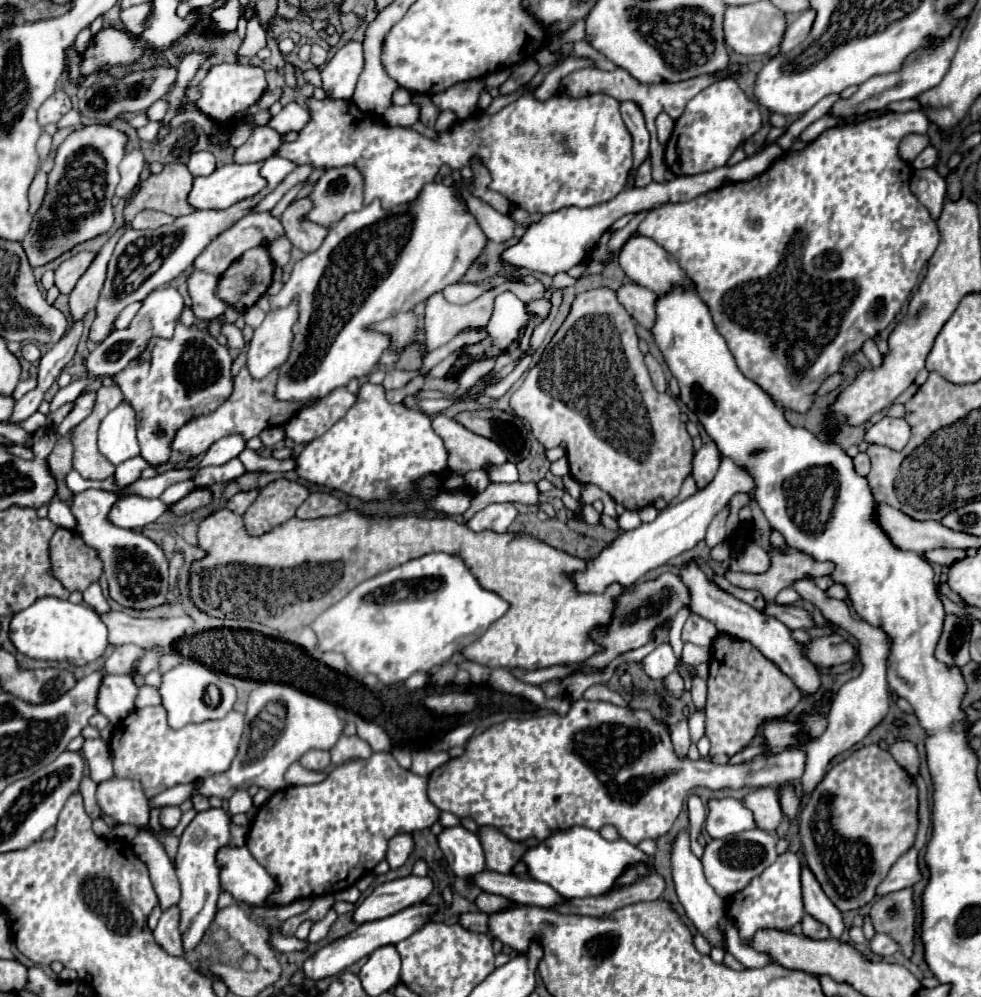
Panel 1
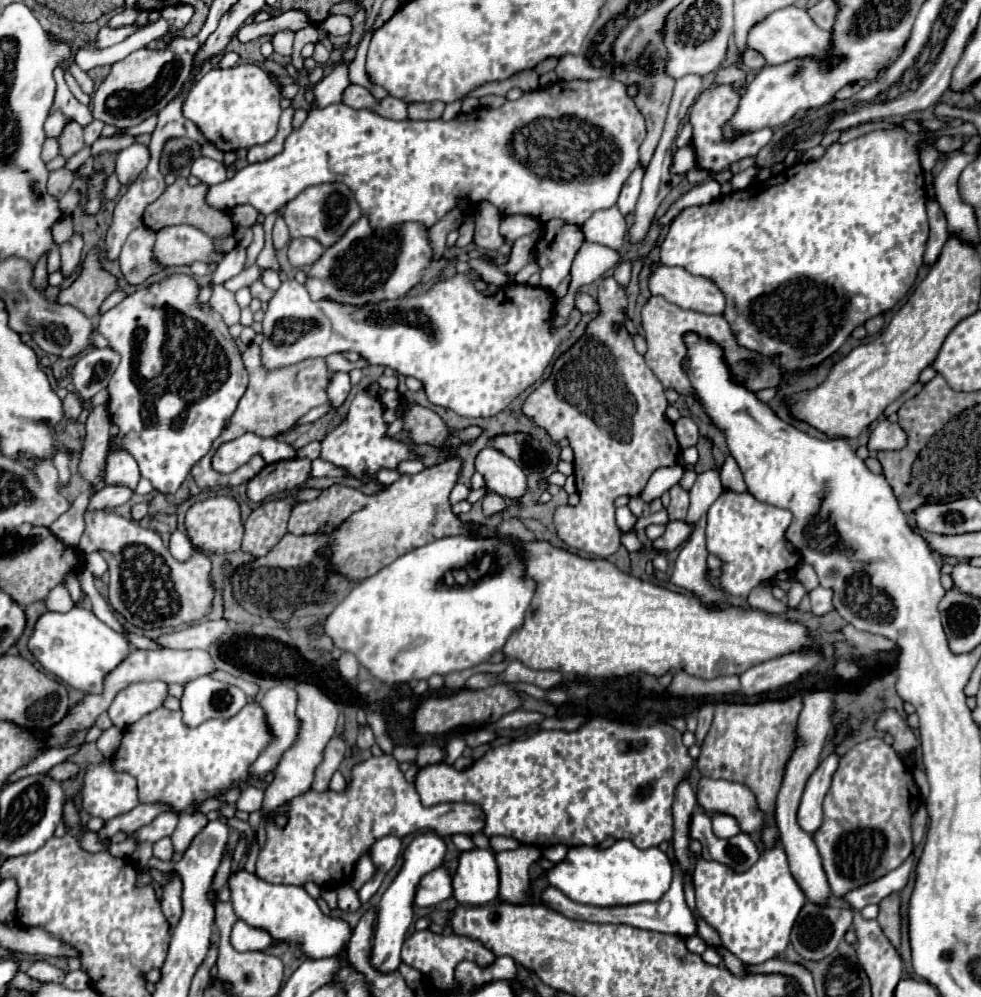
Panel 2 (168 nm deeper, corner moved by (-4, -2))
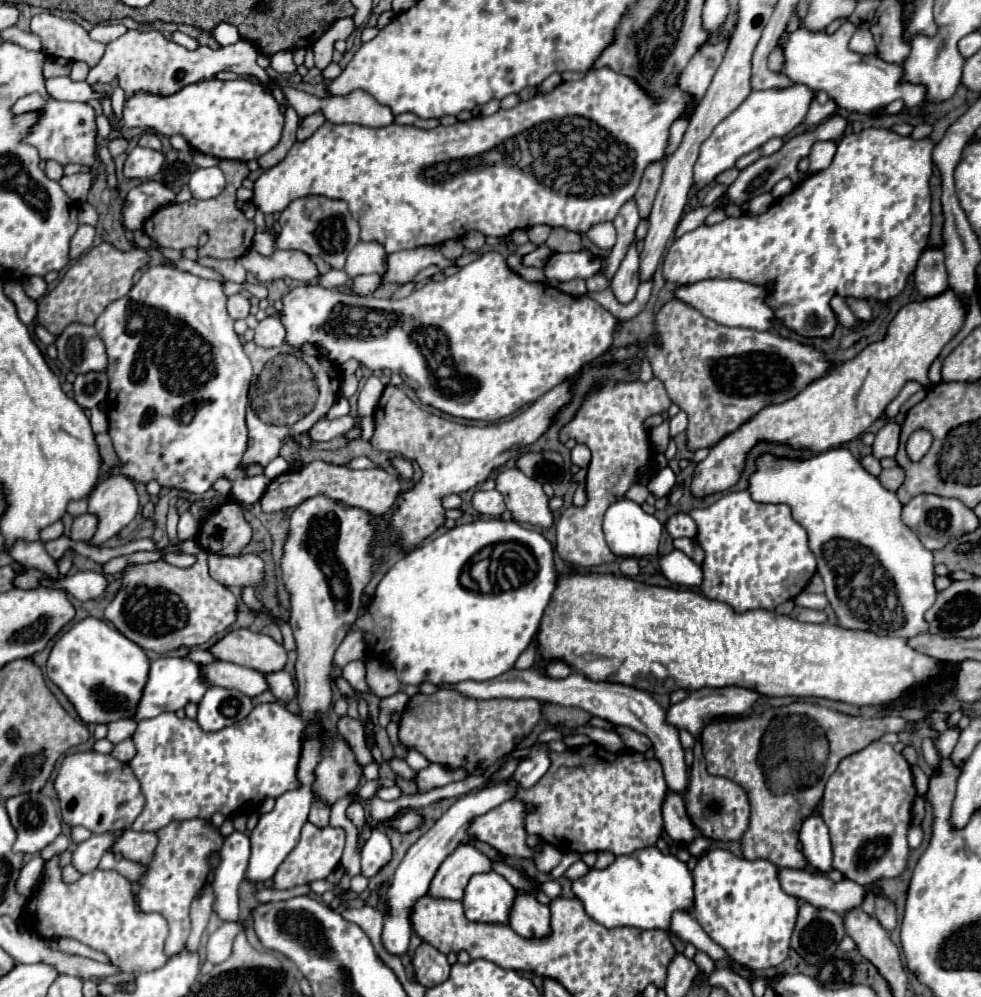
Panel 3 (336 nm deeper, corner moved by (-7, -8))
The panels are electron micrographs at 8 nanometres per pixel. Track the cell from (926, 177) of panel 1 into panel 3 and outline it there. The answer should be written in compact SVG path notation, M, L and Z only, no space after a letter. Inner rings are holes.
M941 249L923 251L915 269L915 287L923 299L931 299L945 293L949 285L947 285L945 255Z

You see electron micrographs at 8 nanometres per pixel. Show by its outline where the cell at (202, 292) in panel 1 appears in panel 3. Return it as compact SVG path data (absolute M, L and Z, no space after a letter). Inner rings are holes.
M231 295L229 301L227 301L227 309L229 309L229 315L233 319L245 319L249 315L249 309L251 309L251 303L247 297L243 295Z

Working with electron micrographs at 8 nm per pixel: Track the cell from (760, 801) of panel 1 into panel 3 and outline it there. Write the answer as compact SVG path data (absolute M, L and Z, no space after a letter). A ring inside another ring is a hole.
M701 739L695 741L693 753L695 753L695 761L691 765L689 785L683 793L685 809L687 809L687 815L693 823L693 827L699 831L699 835L713 839L713 841L737 841L737 839L741 839L741 835L749 827L749 801L747 801L745 791L737 783L733 783L725 777L713 777L707 773L705 757L701 751Z

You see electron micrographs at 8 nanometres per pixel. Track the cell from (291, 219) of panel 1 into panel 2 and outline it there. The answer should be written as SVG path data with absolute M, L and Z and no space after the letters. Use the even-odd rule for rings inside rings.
M312 237L292 239L288 245L288 259L294 267L310 267L324 253L324 245Z

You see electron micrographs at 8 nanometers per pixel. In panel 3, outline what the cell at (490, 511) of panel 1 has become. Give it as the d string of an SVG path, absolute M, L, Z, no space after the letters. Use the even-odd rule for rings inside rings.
M493 489L493 491L475 491L471 503L473 503L477 513L487 515L487 517L499 517L505 511L503 495L497 489Z

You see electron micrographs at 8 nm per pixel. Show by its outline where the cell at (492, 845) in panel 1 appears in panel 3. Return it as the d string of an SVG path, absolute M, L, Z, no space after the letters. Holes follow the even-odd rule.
M517 895L509 927L525 939L543 939L551 933L549 917L549 907L541 905L533 895Z

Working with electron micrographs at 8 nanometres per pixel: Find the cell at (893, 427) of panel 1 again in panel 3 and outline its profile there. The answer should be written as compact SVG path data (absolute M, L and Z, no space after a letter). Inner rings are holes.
M891 421L879 429L879 433L875 435L875 443L873 443L873 455L877 459L895 457L897 447L899 447L899 431L901 431L901 427L895 421Z

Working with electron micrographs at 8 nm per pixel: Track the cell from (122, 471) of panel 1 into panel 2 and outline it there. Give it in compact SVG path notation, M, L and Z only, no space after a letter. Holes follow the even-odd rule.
M106 485L102 491L94 493L88 509L112 509L124 505L132 497L132 489L126 485Z

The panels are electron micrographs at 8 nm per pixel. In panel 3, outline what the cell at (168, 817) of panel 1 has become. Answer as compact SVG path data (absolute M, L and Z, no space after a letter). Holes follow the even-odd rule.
M125 829L109 849L113 855L121 855L129 861L147 863L151 861L151 853L155 851L155 837L151 833L139 833L133 829Z

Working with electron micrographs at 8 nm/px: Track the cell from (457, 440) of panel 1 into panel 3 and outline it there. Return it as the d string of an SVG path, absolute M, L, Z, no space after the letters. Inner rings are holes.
M507 469L497 477L497 491L503 493L505 505L513 519L543 529L553 525L553 511L549 497L541 489L541 483L523 475L519 469Z

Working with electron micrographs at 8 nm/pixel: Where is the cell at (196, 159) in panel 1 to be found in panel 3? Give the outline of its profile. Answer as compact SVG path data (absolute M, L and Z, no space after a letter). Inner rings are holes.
M209 167L209 169L197 169L191 175L189 189L195 199L213 199L217 197L225 187L225 177L219 167Z

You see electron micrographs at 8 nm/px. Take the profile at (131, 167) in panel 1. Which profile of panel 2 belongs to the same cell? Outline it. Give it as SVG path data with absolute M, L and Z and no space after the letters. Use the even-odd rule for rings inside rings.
M140 143L122 149L116 159L116 175L120 179L120 185L134 183L138 175L144 171L144 167L148 165L148 159L150 159L148 149Z

